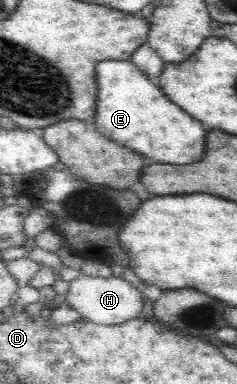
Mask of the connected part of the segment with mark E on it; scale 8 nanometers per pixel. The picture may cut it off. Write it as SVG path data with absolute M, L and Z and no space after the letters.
M106 59L96 65L96 107L92 124L116 144L148 157L151 162L186 165L204 155L204 127L170 101L156 80L142 73L131 59Z

